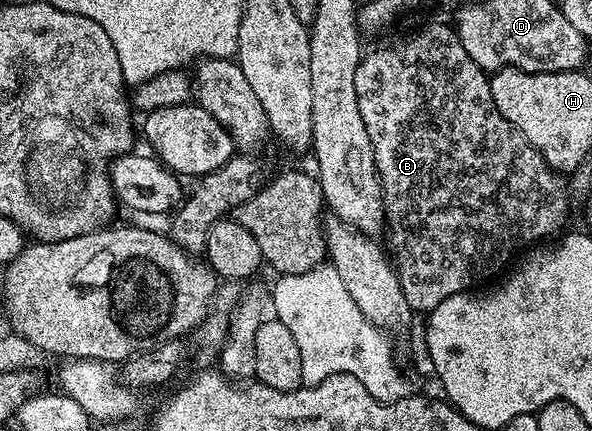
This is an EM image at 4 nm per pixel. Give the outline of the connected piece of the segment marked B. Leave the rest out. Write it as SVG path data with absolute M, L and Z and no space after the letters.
M434 22L431 26L424 27L419 34L412 35L407 42L402 42L391 50L374 50L371 54L369 51L356 68L356 104L360 104L360 117L364 120L364 128L368 130L368 140L372 142L378 179L382 185L388 234L390 230L388 250L392 255L392 265L394 271L398 273L404 300L408 302L411 310L429 312L444 304L448 296L467 293L471 287L478 284L473 282L478 282L481 278L493 279L495 277L493 274L506 261L509 263L523 248L541 243L563 229L561 226L566 222L566 213L570 210L570 202L572 203L563 175L553 170L544 160L544 156L540 156L540 152L532 148L530 141L511 122L504 120L504 116L500 116L492 100L487 71L481 70L472 60L472 56L464 52L464 44L460 44L460 36L453 25L445 26L442 22Z

